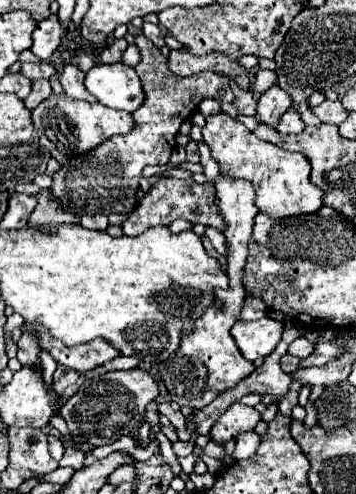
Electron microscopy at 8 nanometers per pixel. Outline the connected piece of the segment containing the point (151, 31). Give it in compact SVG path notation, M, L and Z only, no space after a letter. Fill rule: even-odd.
M144 22L142 32L144 32L144 36L148 36L148 40L152 40L152 42L154 42L154 46L158 46L158 48L162 48L162 46L166 44L166 42L164 42L164 36L160 34L160 28L158 28L156 24Z

